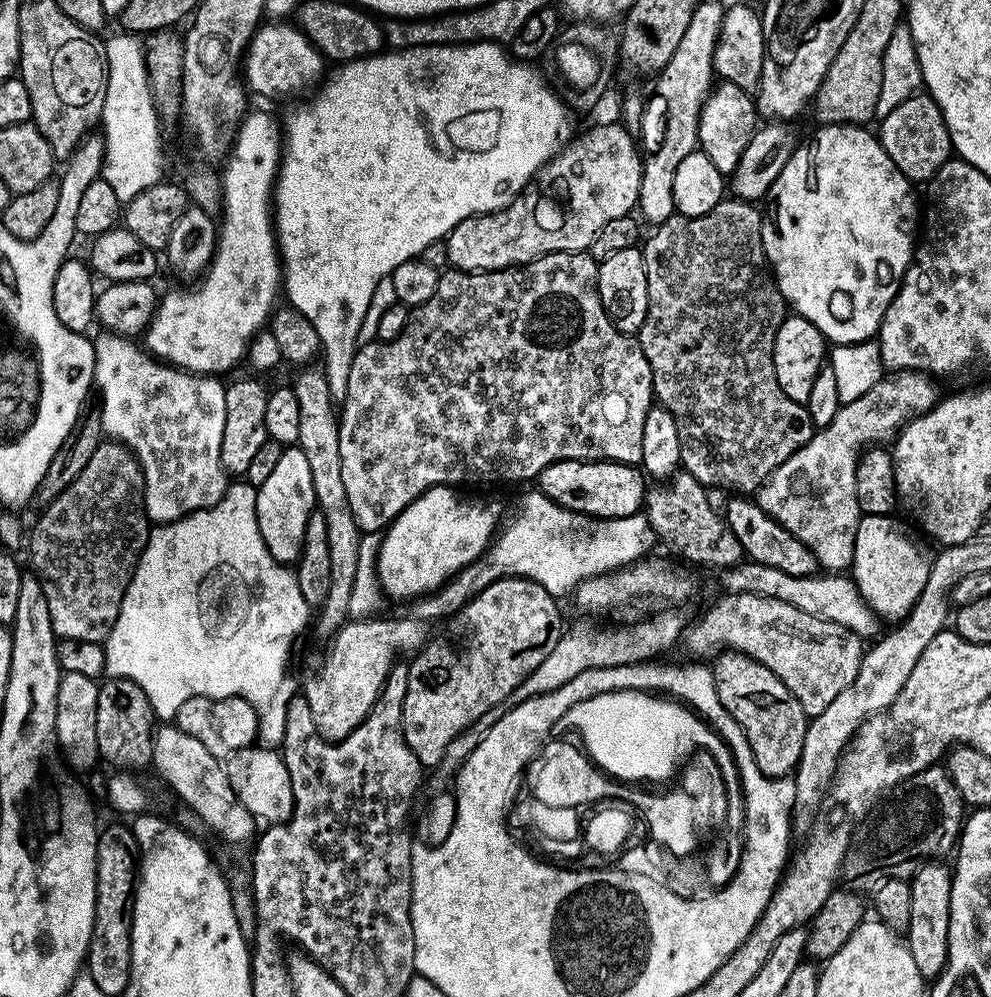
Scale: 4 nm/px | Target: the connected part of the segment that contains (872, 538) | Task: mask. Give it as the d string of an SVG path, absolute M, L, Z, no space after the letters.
M861 515L856 527L856 545L850 575L855 580L862 598L872 607L881 621L899 622L918 602L926 578L930 578L930 552L920 545L916 536L908 537L908 532L900 524L895 524L892 516Z

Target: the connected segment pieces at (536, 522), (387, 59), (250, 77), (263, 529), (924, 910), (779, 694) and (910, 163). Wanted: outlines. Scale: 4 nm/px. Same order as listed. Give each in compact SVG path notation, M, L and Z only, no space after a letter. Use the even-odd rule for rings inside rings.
M539 499L530 501L524 516L518 517L508 528L508 568L513 577L537 580L550 595L563 598L567 592L568 595L575 593L584 580L617 571L649 555L648 547L654 541L654 533L647 516L637 514L621 520L589 519L583 514L577 515L557 506L553 500ZM528 536L548 536L552 544L528 544Z
M479 42L479 43L465 43L465 44L464 44L464 45L463 45L463 46L460 46L460 47L457 47L457 48L456 48L456 49L455 49L455 50L457 50L457 52L456 52L456 56L451 56L451 54L450 54L450 53L448 53L448 50L428 50L428 51L425 51L425 52L423 52L423 51L421 51L421 49L420 49L420 48L419 48L419 47L414 47L414 48L409 48L409 49L407 49L407 50L385 50L385 51L383 51L383 52L381 52L381 53L379 53L379 54L377 54L377 55L374 55L374 56L365 56L365 57L363 57L363 58L361 58L361 59L359 59L359 60L350 60L350 61L347 61L347 62L344 62L344 63L341 63L341 64L340 64L340 65L339 65L339 67L337 67L337 68L340 68L340 69L338 69L338 70L337 70L337 72L336 72L336 73L334 73L334 74L333 74L333 76L332 76L332 73L331 73L331 75L329 75L329 76L328 76L328 77L327 77L327 79L325 79L325 80L324 80L324 81L323 81L323 84L322 84L322 87L321 87L321 88L320 88L320 89L319 89L319 91L317 91L317 92L316 92L316 93L315 93L315 95L316 95L316 94L317 94L317 96L316 96L316 97L314 97L314 98L313 98L313 100L312 100L312 101L310 101L310 102L309 102L309 104L304 104L304 105L302 105L302 106L301 106L301 108L296 108L296 109L294 109L294 110L293 110L293 112L292 112L292 117L290 117L290 118L289 118L289 120L288 120L288 121L286 121L286 122L285 122L285 121L283 121L283 124L282 124L282 159L281 159L281 161L280 161L280 166L279 166L279 169L278 169L278 175L277 175L277 178L276 178L276 183L275 183L275 185L274 185L274 235L275 235L275 237L276 237L276 239L277 239L277 241L278 241L278 251L279 251L279 254L280 254L280 259L281 259L281 261L282 261L282 288L283 288L283 291L284 291L284 292L285 292L285 293L286 293L286 292L287 292L287 291L288 291L288 300L287 300L287 303L288 303L288 304L289 304L289 305L291 305L291 307L294 307L294 308L297 308L297 309L298 309L298 311L299 311L299 312L301 312L301 313L302 313L302 315L303 315L303 316L305 316L305 318L306 318L306 319L307 319L307 320L308 320L308 321L309 321L309 322L310 322L310 323L311 323L311 324L312 324L312 325L313 325L313 326L314 326L314 330L318 330L318 338L319 338L319 339L320 339L320 346L321 346L321 349L322 349L322 358L323 358L323 360L324 360L324 359L325 359L325 360L326 360L326 366L324 366L324 368L325 368L325 371L326 371L326 375L327 375L327 378L328 378L328 385L329 385L329 386L330 386L330 390L331 390L331 391L332 391L332 393L334 393L334 394L336 394L336 393L339 393L339 392L340 392L340 391L341 391L341 389L343 389L343 386L344 386L344 382L345 382L345 380L347 380L347 378L348 378L348 375L349 375L349 374L350 374L350 366L351 366L351 365L352 365L352 363L353 363L353 362L354 362L354 354L355 354L355 353L356 353L356 349L357 349L357 347L358 347L358 345L359 345L359 344L360 344L360 343L361 343L361 339L360 339L360 332L361 332L361 331L363 331L363 330L364 330L364 327L363 327L363 326L362 326L362 318L363 318L363 316L364 316L364 315L366 315L366 314L367 314L367 306L369 306L369 305L370 305L370 303L372 303L372 295L373 295L373 294L374 294L374 290L375 290L375 289L376 289L376 287L377 287L377 286L378 286L378 282L379 282L379 281L380 281L380 280L382 280L382 279L385 279L385 278L388 278L388 277L391 277L391 274L392 274L392 271L393 271L393 270L395 270L395 268L397 268L397 267L398 267L398 266L400 266L400 265L401 265L401 264L402 264L402 262L406 262L406 261L407 261L407 260L411 260L411 259L413 259L413 258L416 258L416 257L419 257L419 256L420 256L420 255L421 255L421 252L423 252L423 251L424 251L424 250L426 250L426 248L427 248L427 247L428 247L428 246L430 246L430 245L431 245L431 244L432 244L432 243L434 243L434 242L436 242L436 241L443 241L443 240L444 240L444 239L445 239L445 237L447 237L447 235L448 235L448 233L449 233L449 232L451 232L451 230L452 230L452 228L453 228L453 227L454 227L454 226L458 226L458 222L462 222L462 221L463 221L463 220L465 220L465 219L466 219L466 218L470 218L470 217L471 217L471 216L475 216L475 217L478 217L478 216L487 216L487 215L489 215L489 214L496 214L496 213L499 213L499 212L500 212L500 211L501 211L501 210L504 210L504 207L505 207L505 208L506 208L506 209L507 209L507 208L508 208L508 207L509 207L509 205L511 205L511 202L512 202L512 199L513 199L513 198L515 198L515 196L518 196L518 195L520 195L520 193L521 193L521 192L523 192L523 191L524 191L524 189L525 189L525 188L527 188L527 187L528 187L528 185L529 185L529 184L531 184L531 183L532 183L532 181L533 181L533 179L534 179L534 177L535 177L535 175L536 175L536 173L537 173L537 172L539 172L539 171L541 171L541 169L543 169L543 168L544 168L544 167L545 167L545 165L547 165L547 164L548 164L548 163L549 163L549 161L551 161L551 160L552 160L552 159L553 159L553 157L555 157L555 156L556 156L556 155L557 155L557 152L558 152L558 149L559 149L559 148L560 148L560 147L561 147L561 144L560 144L560 139L562 139L562 138L563 138L563 136L564 136L564 135L566 135L566 134L567 134L567 132L568 132L568 112L569 112L569 109L568 109L568 108L567 108L567 107L566 107L566 104L565 104L565 108L566 108L566 109L564 109L564 104L563 104L563 102L562 102L562 101L560 101L560 100L559 100L559 98L558 98L558 97L556 97L556 96L555 96L555 94L554 94L554 93L552 93L552 92L551 92L551 90L550 90L550 89L548 89L548 84L547 84L547 82L546 82L546 81L544 81L544 76L543 76L543 74L542 74L542 73L540 73L540 72L539 72L539 70L538 70L538 69L536 69L536 66L533 66L533 65L532 65L532 64L531 64L531 63L528 63L528 62L521 62L521 61L519 61L519 60L517 60L517 59L515 59L515 58L513 58L513 57L512 57L512 56L511 56L511 55L509 55L509 53L508 53L508 52L507 52L507 51L505 51L505 49L504 49L504 48L503 48L503 47L501 47L501 45L500 45L500 44L499 44L499 43L493 43L493 42Z
M292 22L261 23L252 35L242 57L242 80L249 93L257 92L260 96L292 96L307 88L315 89L325 79L325 57L320 55L320 51L295 23L288 23Z
M285 447L274 471L266 477L266 482L262 482L262 486L256 489L258 530L262 534L262 542L266 542L270 554L279 564L292 566L300 559L306 522L315 508L316 495L314 478L310 478L310 462L306 462L306 454L302 454L300 447Z
M929 862L916 871L910 880L910 922L906 943L925 981L935 981L946 966L950 942L950 890L952 868L944 862Z
M725 650L710 664L714 686L722 706L742 726L764 776L788 778L800 763L802 744L810 717L802 710L798 698L762 662L741 652Z
M927 94L908 96L880 121L878 143L900 174L913 182L927 182L953 155L952 139L940 108Z

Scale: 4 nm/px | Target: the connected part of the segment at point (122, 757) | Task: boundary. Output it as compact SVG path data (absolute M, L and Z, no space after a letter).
M108 678L105 679L105 684L101 683L98 687L98 706L96 707L96 717L94 718L94 730L96 731L96 750L101 761L104 760L109 764L112 770L133 770L132 768L144 768L149 767L152 764L152 737L154 735L154 713L150 702L146 698L144 691L138 687L134 682L129 680L121 680L119 678Z

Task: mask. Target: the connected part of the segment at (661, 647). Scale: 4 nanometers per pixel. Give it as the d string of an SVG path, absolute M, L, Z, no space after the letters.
M660 612L653 620L640 620L637 624L628 624L625 628L587 628L580 624L577 628L569 627L561 635L560 640L550 650L546 662L538 666L519 684L511 694L512 704L521 704L535 696L546 694L550 690L558 690L558 686L566 686L570 678L578 678L582 670L591 668L613 668L627 664L643 664L660 658L667 648L677 647L678 641L686 631L686 620L676 612Z

